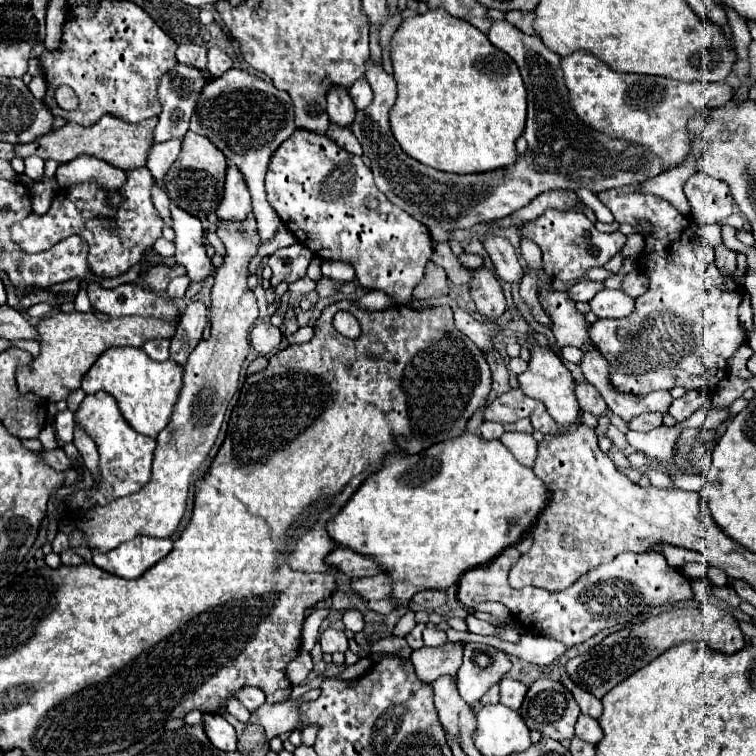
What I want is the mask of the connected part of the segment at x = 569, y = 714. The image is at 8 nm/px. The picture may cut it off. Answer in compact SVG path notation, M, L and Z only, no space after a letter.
M541 678L533 682L533 686L527 690L527 696L521 706L521 716L527 722L529 730L539 730L543 736L549 736L553 740L571 740L575 736L575 722L579 718L579 706L573 700L571 692L561 684L553 682L549 678Z

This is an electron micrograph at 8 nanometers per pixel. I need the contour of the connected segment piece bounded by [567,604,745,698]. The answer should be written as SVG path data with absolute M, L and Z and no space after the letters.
M703 604L703 608L671 606L669 610L665 610L657 616L651 616L639 624L631 624L619 632L613 632L601 644L591 648L589 652L571 658L567 662L567 674L577 686L591 692L595 698L603 698L613 686L617 686L619 682L629 678L639 668L647 666L651 660L661 656L671 646L685 642L685 640L705 642L707 646L717 648L725 654L733 654L745 646L745 638L739 628L739 622L727 610L721 610L713 604Z

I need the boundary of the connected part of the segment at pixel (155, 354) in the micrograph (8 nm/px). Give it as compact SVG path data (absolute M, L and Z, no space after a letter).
M149 340L143 344L143 352L149 354L153 360L167 360L169 358L169 342L167 340Z

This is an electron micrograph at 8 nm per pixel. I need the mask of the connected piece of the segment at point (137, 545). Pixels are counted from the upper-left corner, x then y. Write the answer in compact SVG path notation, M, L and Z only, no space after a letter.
M135 536L133 540L119 544L109 552L93 550L93 564L121 578L139 578L147 568L157 564L171 550L173 550L171 538Z

